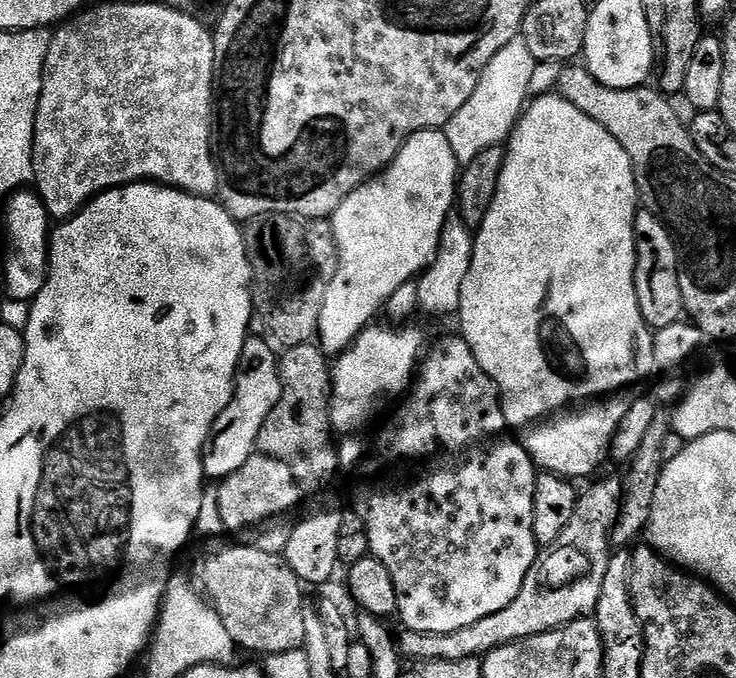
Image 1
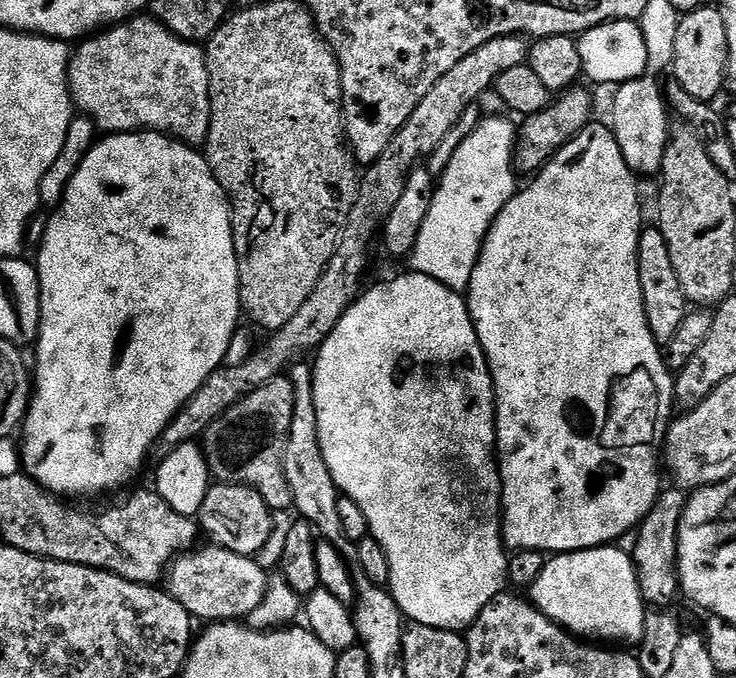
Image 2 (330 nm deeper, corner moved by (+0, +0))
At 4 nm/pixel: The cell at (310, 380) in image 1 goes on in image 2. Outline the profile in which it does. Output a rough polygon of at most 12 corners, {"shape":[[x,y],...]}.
{"shape":[[278,375],[202,437],[213,481],[292,508],[282,455],[296,395]]}

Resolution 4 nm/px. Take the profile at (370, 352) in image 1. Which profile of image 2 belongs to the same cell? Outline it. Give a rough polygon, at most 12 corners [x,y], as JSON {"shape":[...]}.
{"shape":[[411,270],[315,353],[322,458],[414,624],[505,591],[496,391]]}

